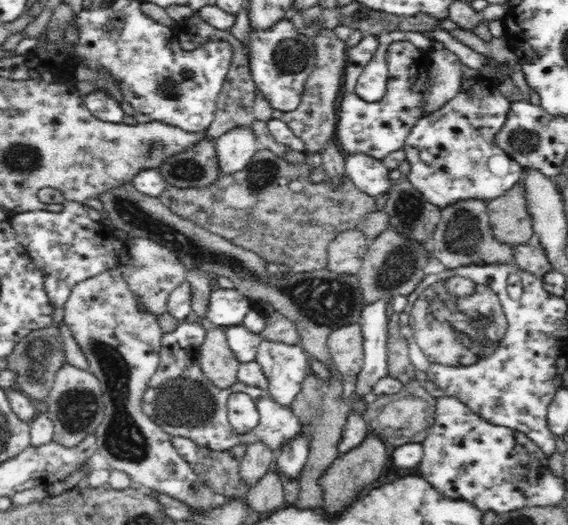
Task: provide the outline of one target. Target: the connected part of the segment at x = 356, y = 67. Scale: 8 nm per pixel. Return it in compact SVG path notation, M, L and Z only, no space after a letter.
M365 35L357 46L349 49L348 67L345 70L345 93L344 98L341 98L335 140L344 154L363 153L381 161L389 153L402 148L413 126L426 115L422 93L425 84L430 80L430 56L427 51L415 47L407 39L392 43L387 52L387 78L382 83L386 94L380 102L364 102L356 94L356 84L379 46L377 35Z

